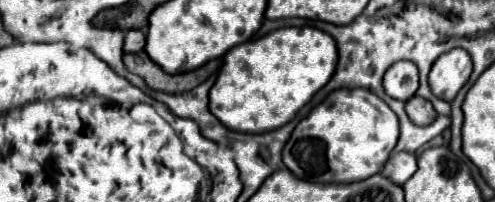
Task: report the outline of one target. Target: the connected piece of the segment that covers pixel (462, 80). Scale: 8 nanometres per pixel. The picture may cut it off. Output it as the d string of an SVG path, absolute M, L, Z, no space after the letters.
M454 48L444 52L434 64L428 74L428 84L434 96L452 102L460 88L468 82L472 74L472 58L466 50Z

